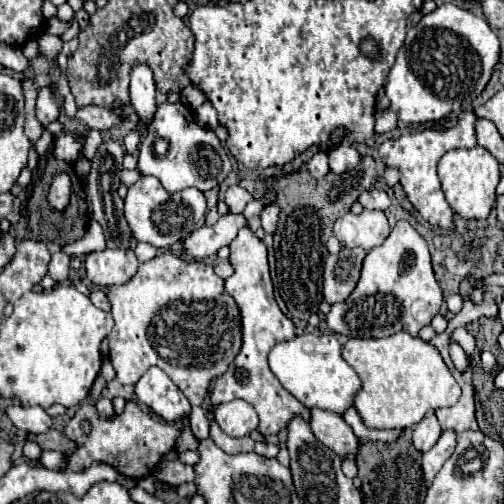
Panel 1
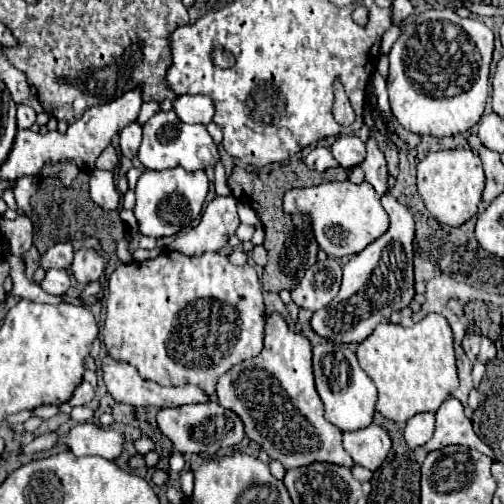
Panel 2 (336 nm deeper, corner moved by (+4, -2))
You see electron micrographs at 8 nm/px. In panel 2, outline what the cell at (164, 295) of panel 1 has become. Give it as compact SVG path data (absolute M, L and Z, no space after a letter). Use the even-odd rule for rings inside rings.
M164 251L144 263L120 265L108 279L108 305L104 319L104 345L114 359L134 365L142 379L162 387L192 383L208 397L216 395L216 381L230 367L260 355L264 347L264 297L256 271L250 265L236 267L222 253L188 257Z

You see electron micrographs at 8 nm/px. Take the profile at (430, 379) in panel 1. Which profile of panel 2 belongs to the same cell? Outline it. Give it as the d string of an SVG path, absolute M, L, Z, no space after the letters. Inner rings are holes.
M426 315L422 321L414 323L414 327L402 327L394 323L380 323L368 339L358 345L358 361L364 373L374 381L378 387L378 403L376 411L382 413L390 421L408 421L412 415L422 411L436 413L438 407L446 397L454 393L458 387L456 375L456 357L454 357L454 335L448 321L442 315Z

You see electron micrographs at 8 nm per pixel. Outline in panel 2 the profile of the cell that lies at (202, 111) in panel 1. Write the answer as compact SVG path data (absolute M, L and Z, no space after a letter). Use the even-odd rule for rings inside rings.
M180 95L174 101L174 111L184 123L208 125L214 117L214 103L206 95Z

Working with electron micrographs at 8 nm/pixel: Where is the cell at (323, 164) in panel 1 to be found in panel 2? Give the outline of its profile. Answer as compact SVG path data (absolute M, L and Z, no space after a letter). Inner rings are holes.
M316 147L310 151L310 155L306 157L304 161L308 165L308 169L314 169L314 171L326 171L326 169L332 169L332 167L340 167L340 163L336 163L334 155L330 153L330 149L326 147Z

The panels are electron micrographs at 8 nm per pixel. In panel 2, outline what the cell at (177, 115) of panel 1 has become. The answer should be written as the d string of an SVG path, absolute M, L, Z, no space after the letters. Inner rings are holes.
M174 111L168 113L156 113L150 117L144 127L142 127L142 145L138 151L138 159L146 169L172 169L182 165L186 171L196 171L196 169L206 169L208 165L214 165L220 159L218 147L214 145L212 137L208 135L204 125L188 125L178 119Z

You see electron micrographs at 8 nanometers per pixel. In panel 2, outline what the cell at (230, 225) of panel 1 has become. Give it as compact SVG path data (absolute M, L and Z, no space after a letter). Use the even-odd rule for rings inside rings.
M232 195L214 197L202 215L202 221L186 235L176 237L170 243L170 249L188 257L202 255L206 251L218 251L236 233L238 225L238 201Z

